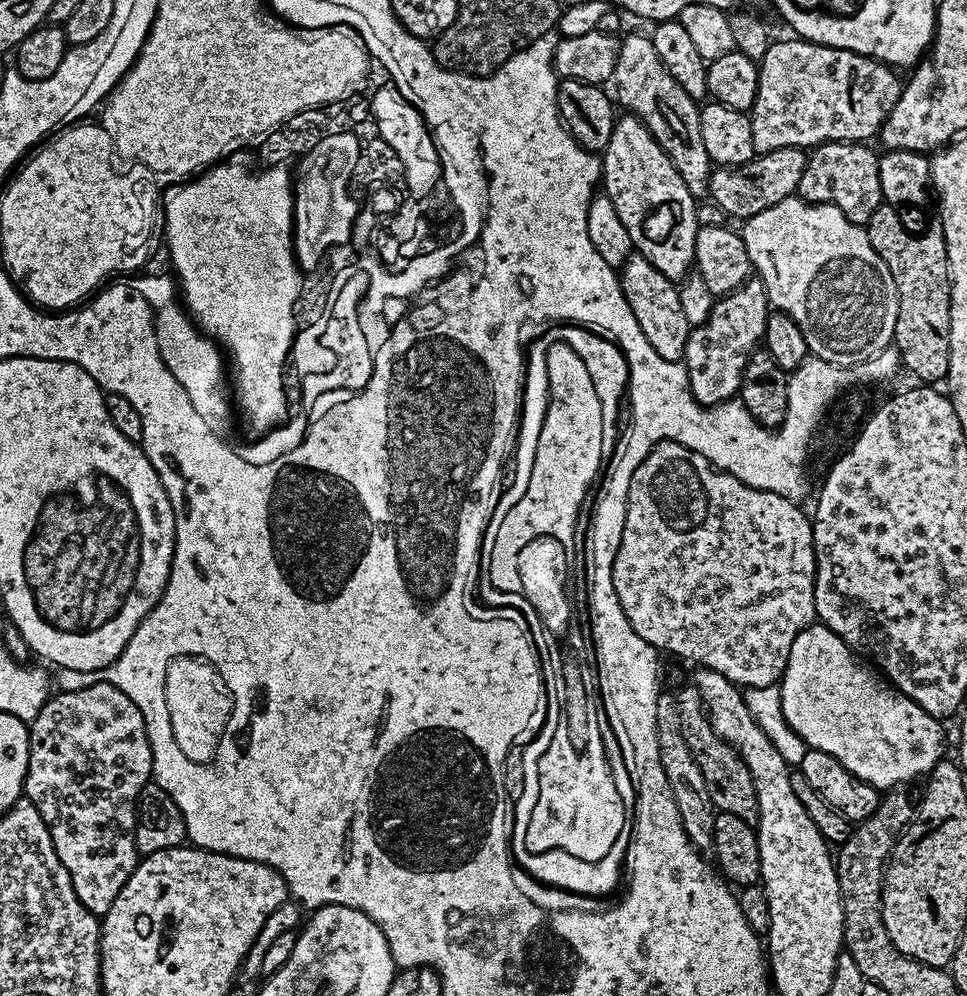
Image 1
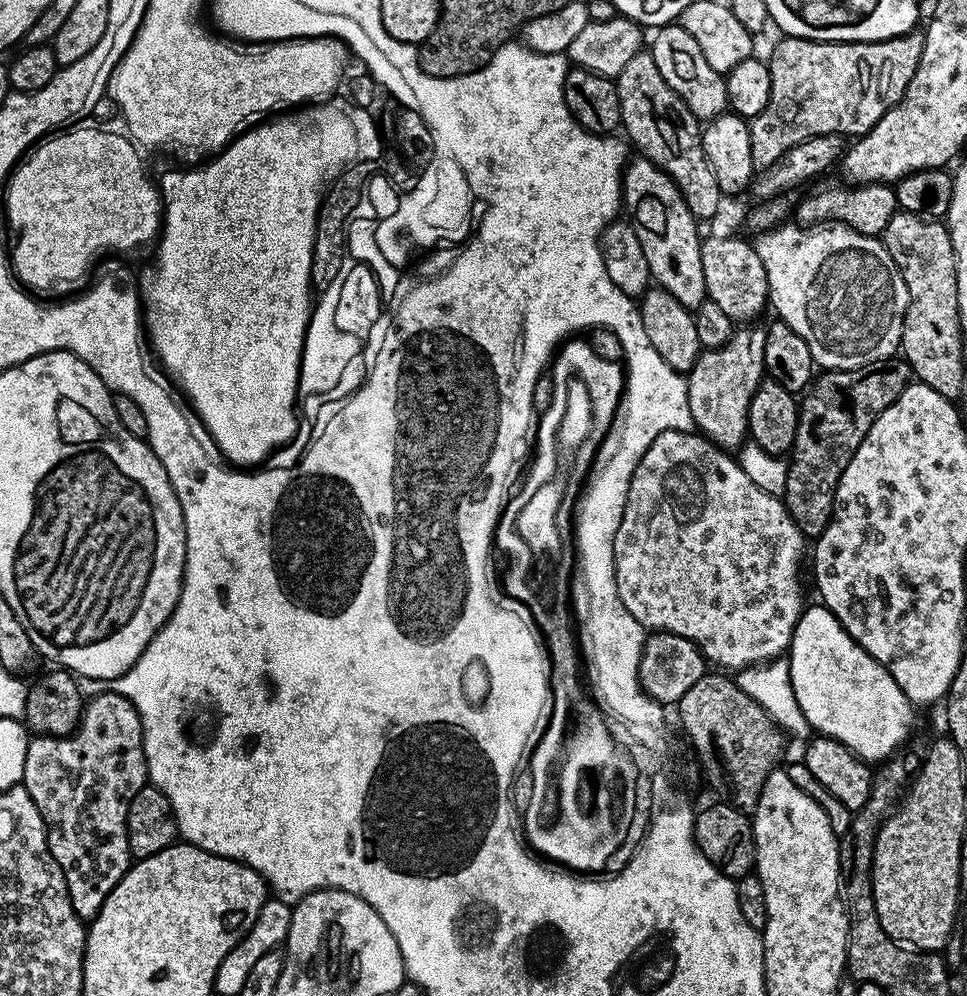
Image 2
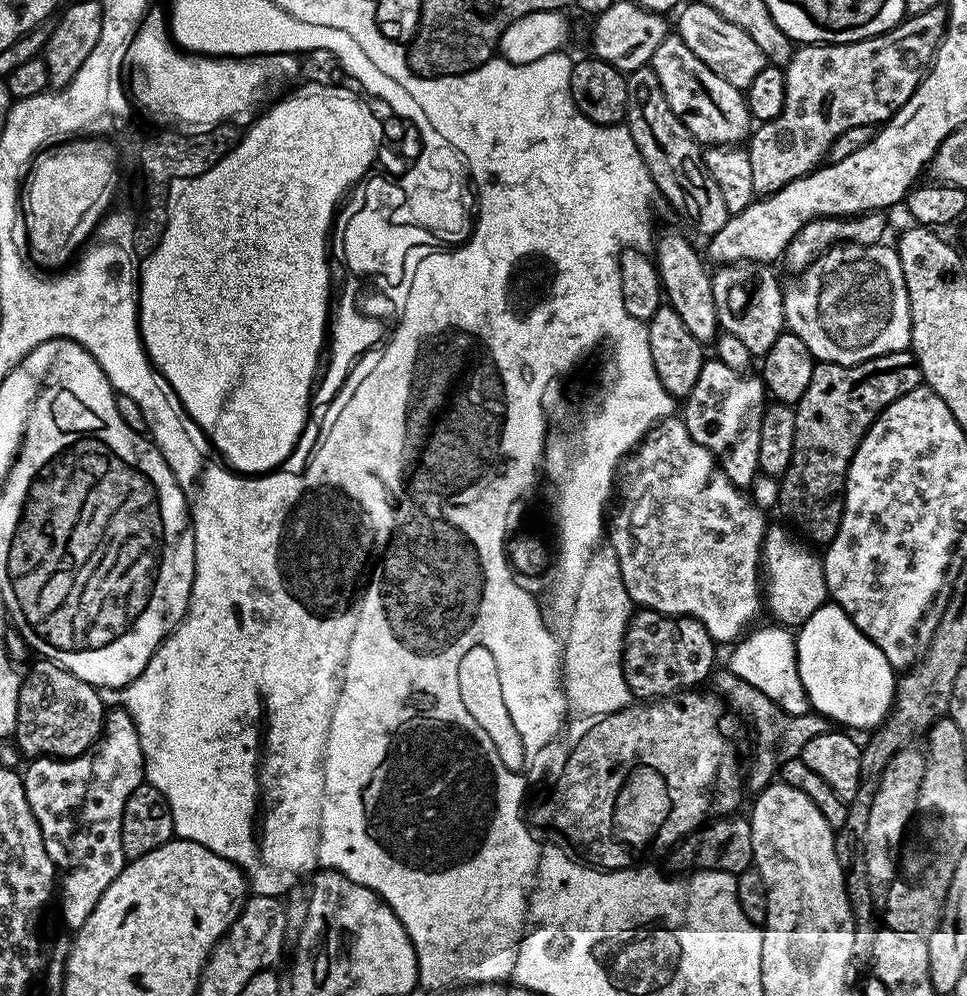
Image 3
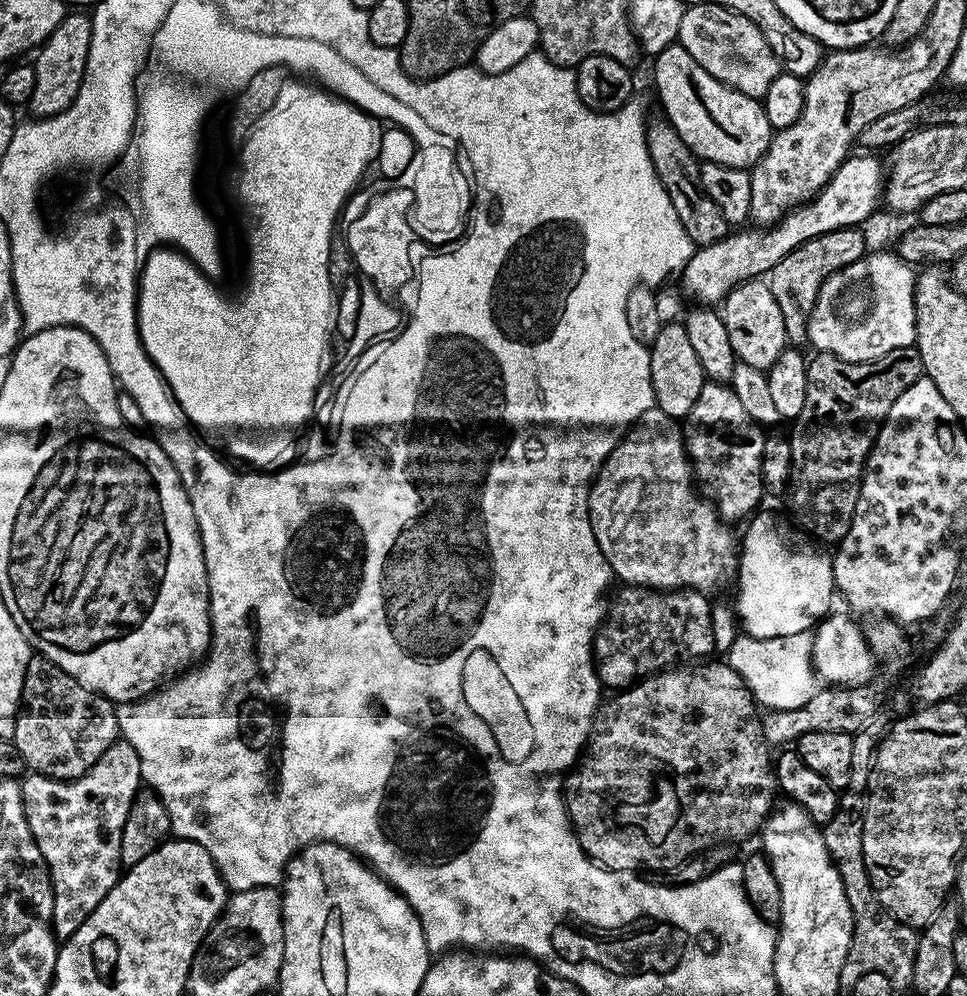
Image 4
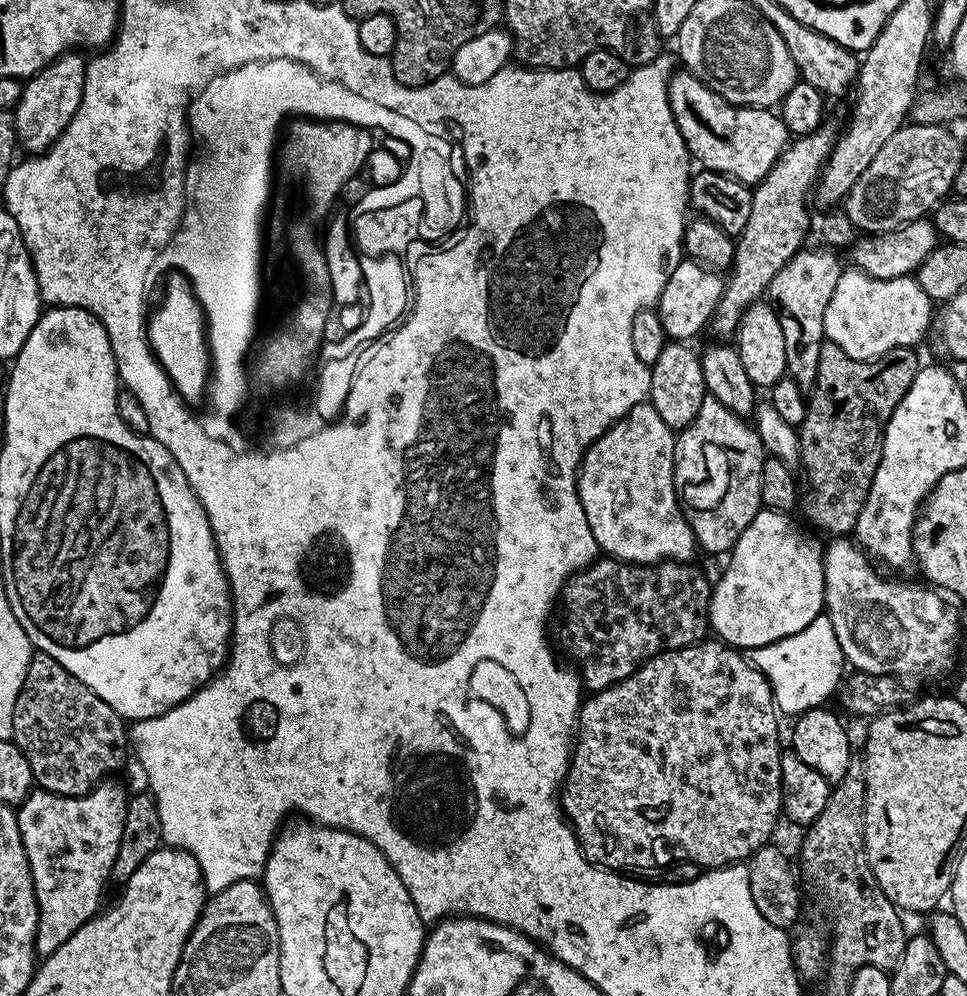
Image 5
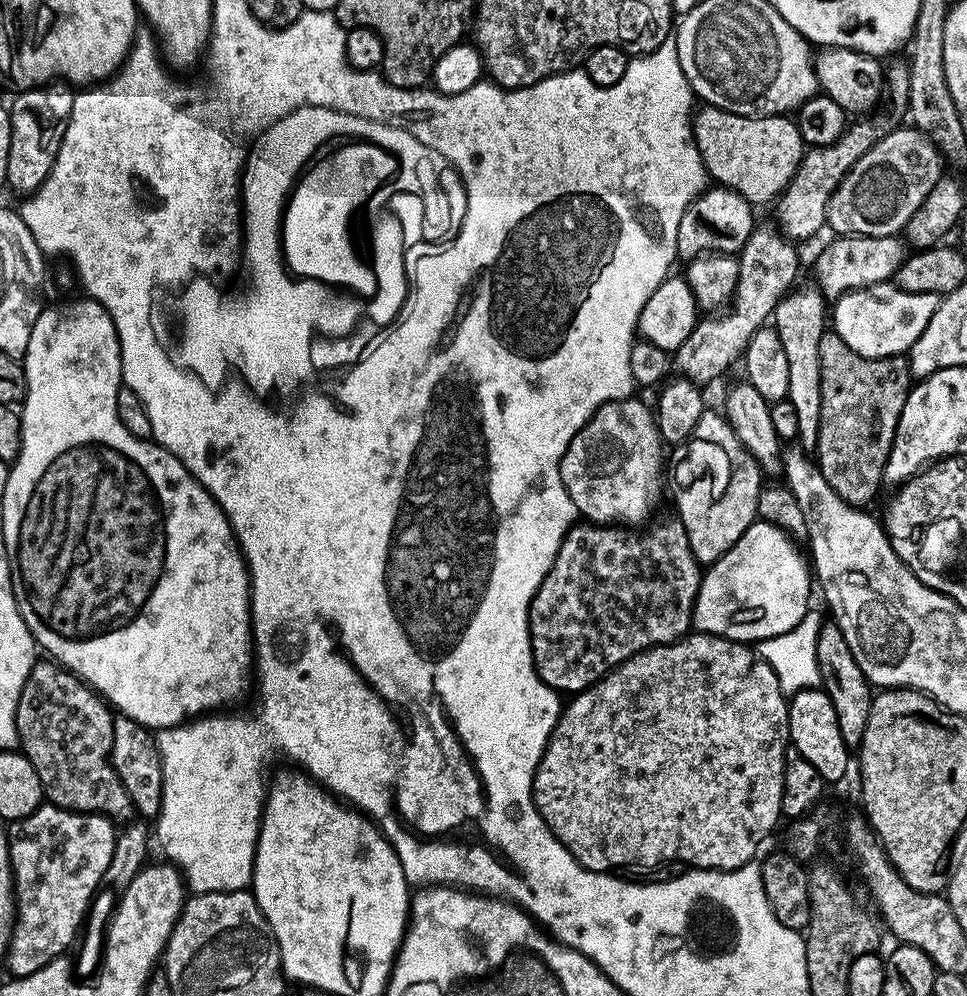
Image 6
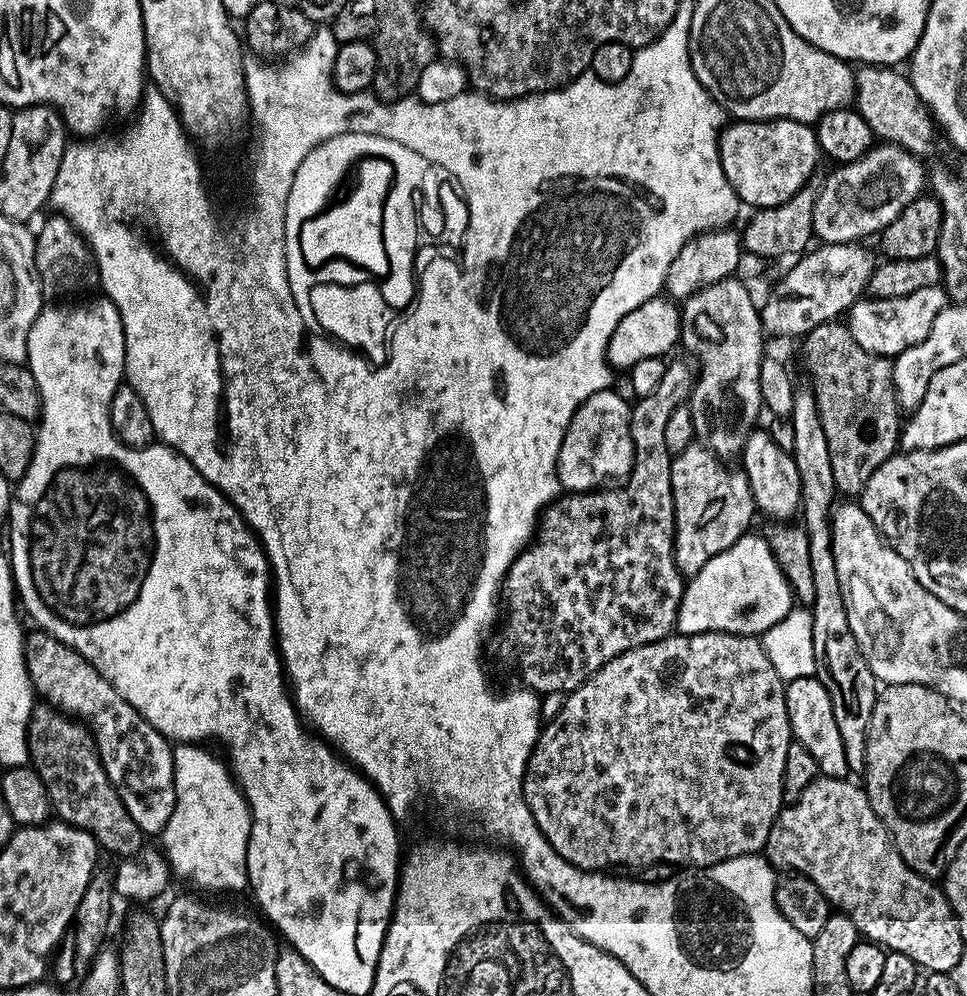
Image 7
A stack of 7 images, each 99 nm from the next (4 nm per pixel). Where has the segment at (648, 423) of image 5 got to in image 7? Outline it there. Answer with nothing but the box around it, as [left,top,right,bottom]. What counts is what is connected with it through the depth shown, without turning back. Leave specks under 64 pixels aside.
[556,388,636,492]

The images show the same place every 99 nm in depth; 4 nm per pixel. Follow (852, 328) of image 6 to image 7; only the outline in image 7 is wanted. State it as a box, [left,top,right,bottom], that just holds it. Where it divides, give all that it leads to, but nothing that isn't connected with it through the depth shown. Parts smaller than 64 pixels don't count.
[846,287,950,358]

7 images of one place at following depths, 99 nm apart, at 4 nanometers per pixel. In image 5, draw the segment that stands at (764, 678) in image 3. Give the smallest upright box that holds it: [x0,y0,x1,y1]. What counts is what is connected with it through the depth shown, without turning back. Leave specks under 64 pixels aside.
[750,614,837,706]

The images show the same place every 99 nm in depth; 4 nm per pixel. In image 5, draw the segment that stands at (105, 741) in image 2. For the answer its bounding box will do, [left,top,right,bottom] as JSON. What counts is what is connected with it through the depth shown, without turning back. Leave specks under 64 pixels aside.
[15,782,129,958]

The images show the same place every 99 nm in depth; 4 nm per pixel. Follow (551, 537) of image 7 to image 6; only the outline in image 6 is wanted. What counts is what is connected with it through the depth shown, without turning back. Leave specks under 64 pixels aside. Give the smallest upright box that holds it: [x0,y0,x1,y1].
[528,227,802,692]

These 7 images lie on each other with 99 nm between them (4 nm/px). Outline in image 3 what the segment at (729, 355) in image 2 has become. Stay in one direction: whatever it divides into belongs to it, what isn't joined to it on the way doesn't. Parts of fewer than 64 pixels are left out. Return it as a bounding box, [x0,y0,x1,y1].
[682,359,766,490]

